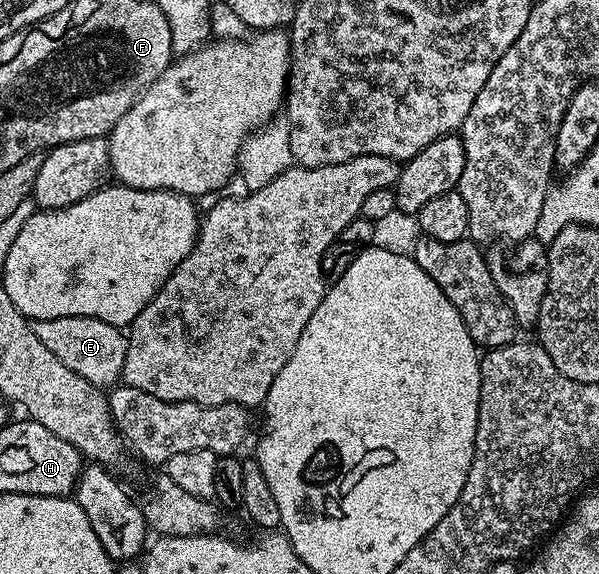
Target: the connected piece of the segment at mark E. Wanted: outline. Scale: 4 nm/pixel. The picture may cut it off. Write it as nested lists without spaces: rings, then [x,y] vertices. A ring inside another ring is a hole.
[[[61,316],[51,320],[33,321],[34,333],[48,350],[68,370],[80,374],[80,378],[88,378],[88,382],[99,386],[114,386],[121,381],[126,357],[127,333],[115,324],[104,322],[100,318],[87,316]]]

